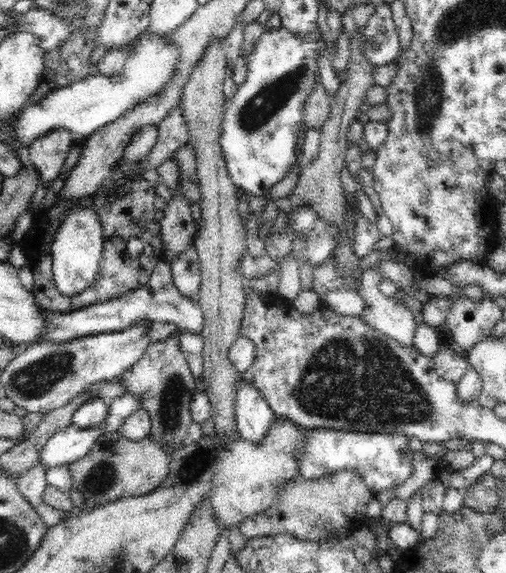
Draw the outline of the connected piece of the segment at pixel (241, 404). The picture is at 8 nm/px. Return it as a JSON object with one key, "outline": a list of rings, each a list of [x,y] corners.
{"outline":[[[240,376],[235,403],[240,438],[249,444],[261,444],[274,422],[268,402],[245,377]]]}

